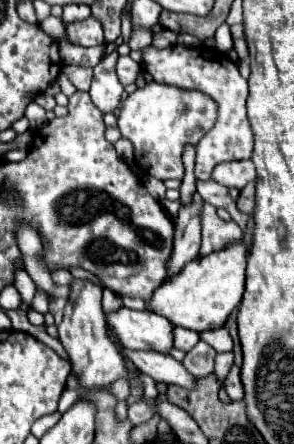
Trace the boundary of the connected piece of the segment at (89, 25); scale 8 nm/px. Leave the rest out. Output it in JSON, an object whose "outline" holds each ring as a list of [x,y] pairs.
{"outline":[[[93,16],[82,20],[82,22],[74,22],[74,24],[66,24],[66,38],[74,44],[80,46],[100,46],[104,44],[104,34],[102,34],[102,26]]]}

